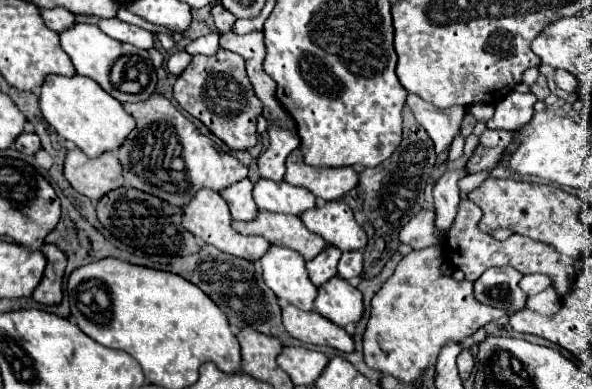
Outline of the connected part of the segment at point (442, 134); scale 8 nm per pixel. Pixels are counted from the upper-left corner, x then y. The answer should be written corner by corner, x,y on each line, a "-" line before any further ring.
414,93
408,95
408,107
412,109
416,121
426,129
426,133
434,141
438,153
442,153
452,143
454,135
460,129
462,115
466,115
466,107
462,105
440,109
440,107
426,103

